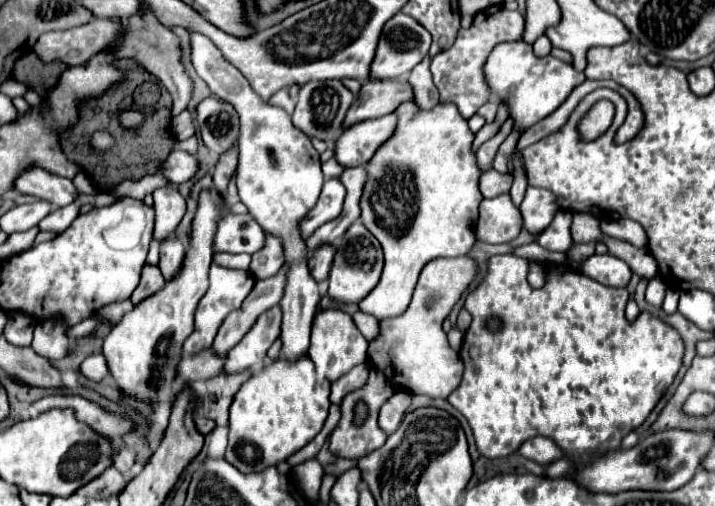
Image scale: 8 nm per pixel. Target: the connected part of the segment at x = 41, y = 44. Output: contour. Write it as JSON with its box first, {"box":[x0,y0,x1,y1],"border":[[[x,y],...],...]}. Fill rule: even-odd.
{"box":[34,12,192,116],"border":[[[144,12],[142,16],[136,18],[128,18],[126,22],[118,22],[118,20],[106,20],[106,18],[94,18],[92,22],[80,26],[80,28],[70,28],[64,32],[48,32],[42,34],[34,46],[34,52],[44,60],[44,62],[52,62],[52,60],[62,60],[68,66],[82,66],[84,62],[88,62],[90,58],[94,58],[100,52],[110,50],[112,56],[116,58],[132,58],[136,62],[142,62],[142,66],[158,76],[158,80],[166,86],[166,90],[172,96],[174,108],[172,108],[172,116],[180,114],[182,110],[186,110],[186,104],[190,100],[192,94],[192,82],[188,78],[188,74],[184,72],[184,66],[180,64],[180,46],[178,46],[178,38],[160,22],[156,22],[156,18],[150,12]]]}

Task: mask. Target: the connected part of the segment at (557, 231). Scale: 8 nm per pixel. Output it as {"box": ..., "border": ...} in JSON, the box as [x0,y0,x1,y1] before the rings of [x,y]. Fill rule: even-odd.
{"box":[544,210,572,252],"border":[[[558,210],[556,218],[552,220],[552,226],[548,228],[548,232],[544,232],[544,246],[554,250],[554,252],[566,252],[572,244],[572,236],[570,236],[570,224],[572,224],[572,212],[564,212]]]}

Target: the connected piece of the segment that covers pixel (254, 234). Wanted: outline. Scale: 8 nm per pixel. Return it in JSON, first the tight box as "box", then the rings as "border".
{"box":[214,214,266,254],"border":[[[226,214],[218,224],[214,238],[214,252],[232,252],[232,254],[254,254],[264,248],[266,236],[264,230],[254,222],[250,214]]]}

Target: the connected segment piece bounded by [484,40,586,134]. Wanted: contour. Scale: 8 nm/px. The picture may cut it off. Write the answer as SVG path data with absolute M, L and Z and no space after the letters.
M524 40L496 44L484 64L484 78L490 92L494 92L500 102L508 104L510 118L514 120L512 128L520 134L552 114L568 98L572 88L586 80L586 76L576 72L572 64L566 64L554 56L538 58L532 46Z

